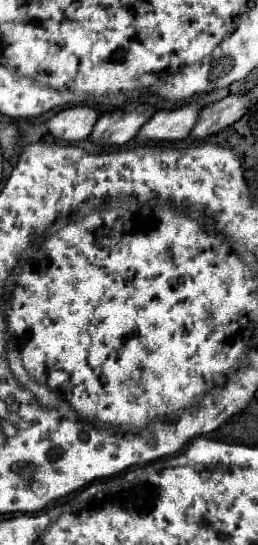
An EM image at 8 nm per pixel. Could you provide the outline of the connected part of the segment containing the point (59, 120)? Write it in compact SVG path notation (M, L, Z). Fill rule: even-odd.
M73 106L57 112L47 122L47 128L49 128L49 134L59 140L77 142L77 140L85 140L91 134L95 122L97 122L95 110L85 106Z

